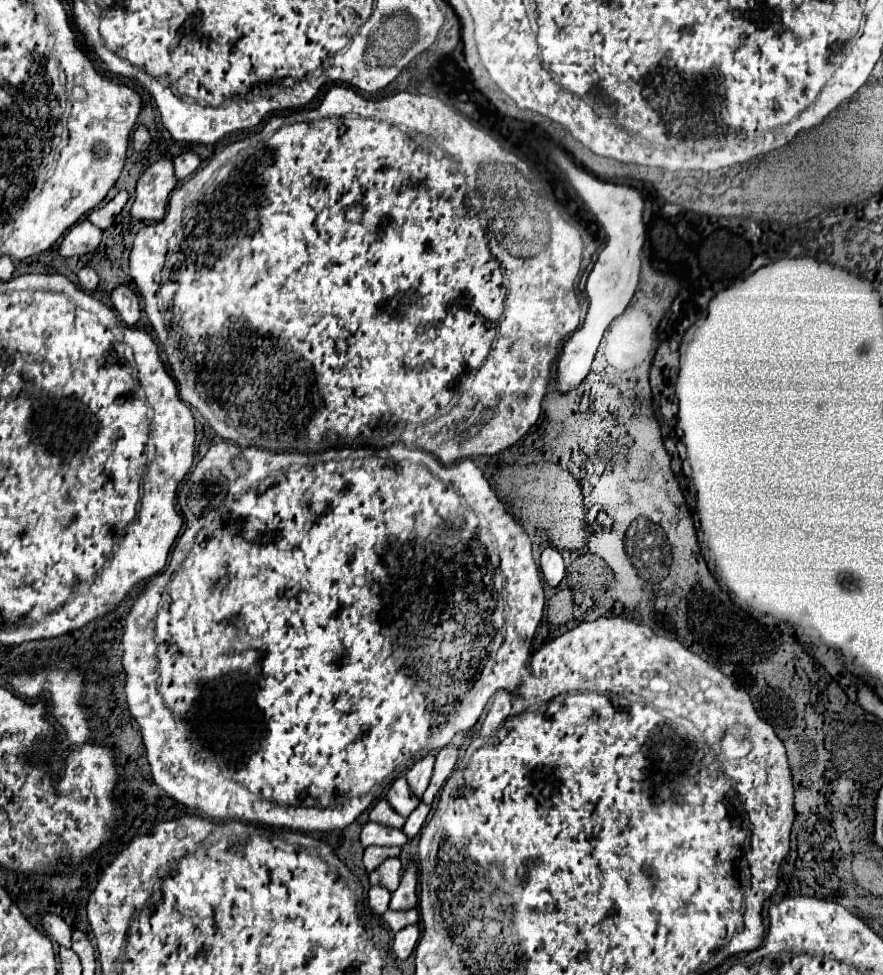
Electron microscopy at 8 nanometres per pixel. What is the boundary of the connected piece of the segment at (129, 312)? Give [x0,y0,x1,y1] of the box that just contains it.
[111,285,141,327]

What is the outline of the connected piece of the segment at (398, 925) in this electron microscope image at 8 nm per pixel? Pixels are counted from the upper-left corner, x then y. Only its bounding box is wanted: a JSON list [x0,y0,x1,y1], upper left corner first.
[383,909,419,933]

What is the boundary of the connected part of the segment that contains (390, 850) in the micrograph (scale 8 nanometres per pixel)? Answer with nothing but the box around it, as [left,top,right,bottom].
[363,847,401,871]

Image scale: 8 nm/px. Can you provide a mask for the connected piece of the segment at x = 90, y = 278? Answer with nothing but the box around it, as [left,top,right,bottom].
[79,267,99,291]

